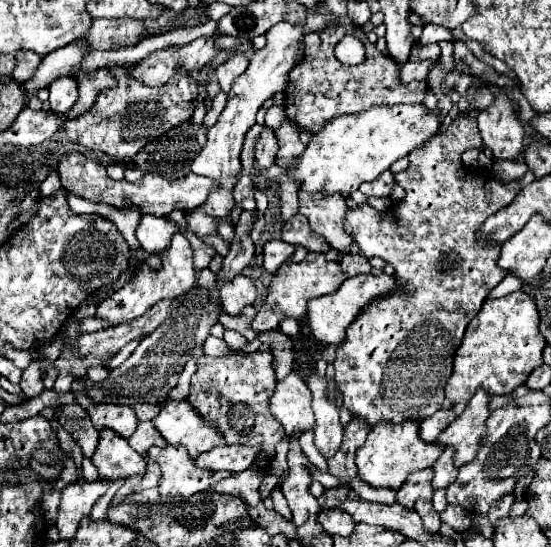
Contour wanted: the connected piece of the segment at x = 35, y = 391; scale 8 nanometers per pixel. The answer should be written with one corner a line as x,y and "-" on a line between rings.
33,361
33,363
23,371
23,377
21,377
21,383
19,383
21,391
23,391
29,399
33,399
33,397
37,397
37,395
41,395
41,393
45,391
43,381
41,381
39,365
41,365
39,361

